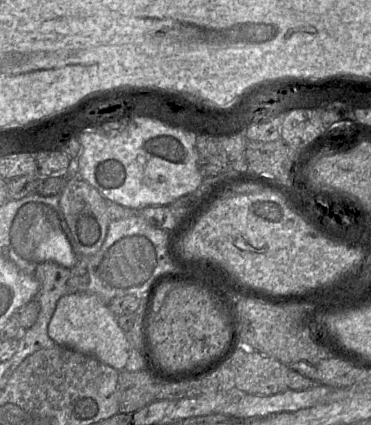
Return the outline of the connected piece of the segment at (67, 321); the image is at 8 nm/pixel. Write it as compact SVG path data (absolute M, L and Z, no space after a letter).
M90 293L65 294L57 301L48 324L48 335L57 346L66 347L100 362L124 371L131 353L125 332L117 323L117 316L104 303Z

